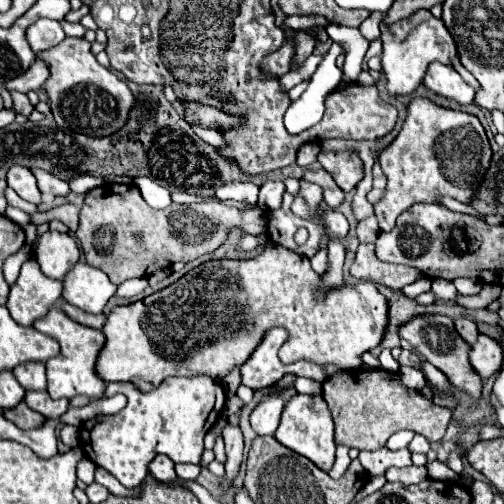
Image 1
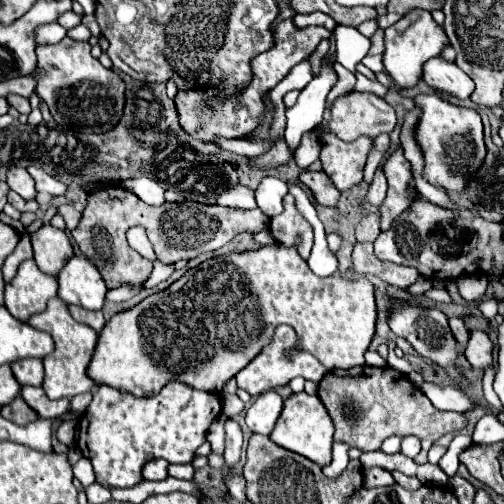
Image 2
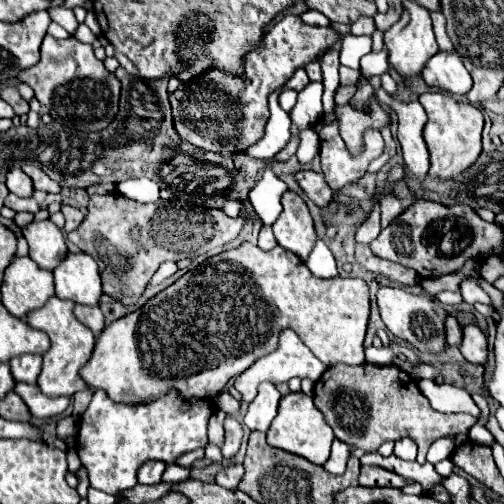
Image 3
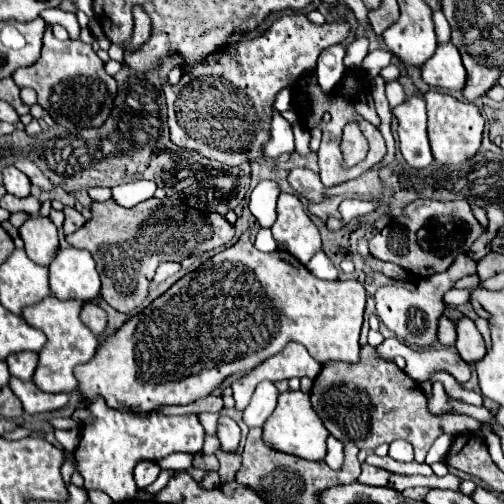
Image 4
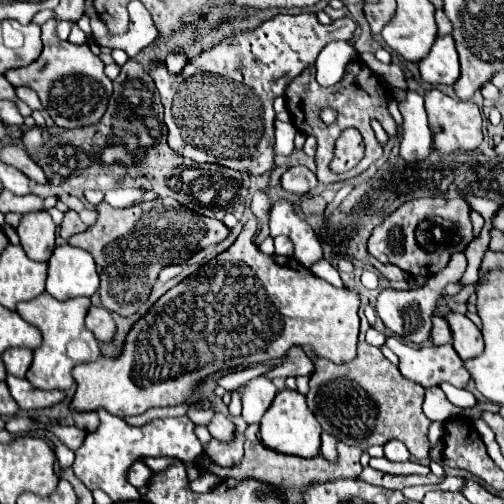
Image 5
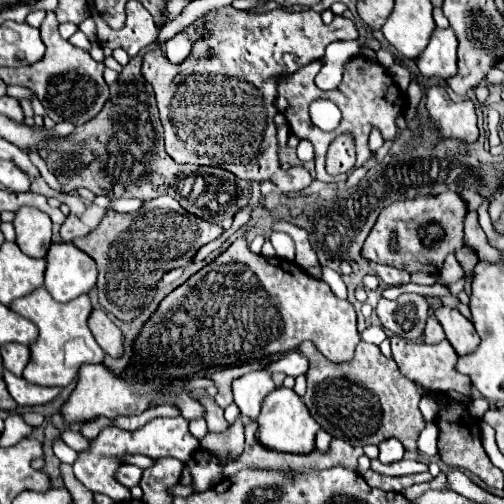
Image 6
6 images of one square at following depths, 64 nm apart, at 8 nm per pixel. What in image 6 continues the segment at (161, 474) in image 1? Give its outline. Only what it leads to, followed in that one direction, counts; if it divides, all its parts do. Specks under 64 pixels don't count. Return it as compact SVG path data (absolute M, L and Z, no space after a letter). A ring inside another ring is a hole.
M122 464L116 472L116 480L126 486L126 488L132 488L140 482L140 476L142 476L142 468L138 466L130 466L130 464Z

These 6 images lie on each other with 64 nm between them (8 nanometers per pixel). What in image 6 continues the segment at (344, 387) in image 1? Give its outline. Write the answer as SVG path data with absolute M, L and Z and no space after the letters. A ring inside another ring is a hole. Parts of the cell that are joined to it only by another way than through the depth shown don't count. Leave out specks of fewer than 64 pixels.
M304 342L300 350L310 360L310 370L306 374L308 390L302 400L320 428L356 446L398 438L406 450L418 452L416 438L424 428L424 418L418 408L420 394L416 386L402 376L392 358L386 358L378 346L368 342L360 342L354 358L340 364L326 360L312 342Z

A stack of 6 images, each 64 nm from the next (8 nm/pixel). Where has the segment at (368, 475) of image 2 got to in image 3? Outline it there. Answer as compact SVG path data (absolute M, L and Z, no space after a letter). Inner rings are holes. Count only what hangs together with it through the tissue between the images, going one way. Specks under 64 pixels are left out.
M362 466L360 472L360 480L362 486L394 486L394 488L404 488L406 482L414 482L410 478L402 478L394 472L388 472L384 468L376 468L376 466Z

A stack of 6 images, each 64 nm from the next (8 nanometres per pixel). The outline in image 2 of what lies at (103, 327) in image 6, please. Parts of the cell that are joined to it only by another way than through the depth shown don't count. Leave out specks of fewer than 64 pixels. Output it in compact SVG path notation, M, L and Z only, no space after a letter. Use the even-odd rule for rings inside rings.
M70 306L70 314L72 314L78 322L82 322L82 324L94 328L96 332L100 332L100 330L104 328L104 324L106 324L106 320L104 320L104 316L102 316L100 310L90 312L90 310L80 308L80 306Z

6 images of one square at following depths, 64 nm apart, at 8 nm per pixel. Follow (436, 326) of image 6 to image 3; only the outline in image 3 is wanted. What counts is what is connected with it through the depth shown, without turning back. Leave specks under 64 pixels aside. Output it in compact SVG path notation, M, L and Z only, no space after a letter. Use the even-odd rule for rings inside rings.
M446 316L444 326L446 326L446 344L448 346L458 346L460 344L460 324L456 322L456 318Z

